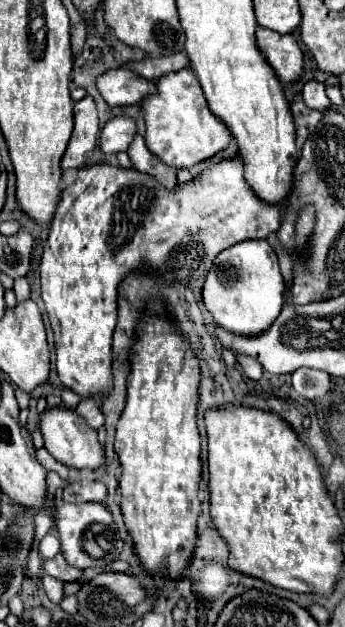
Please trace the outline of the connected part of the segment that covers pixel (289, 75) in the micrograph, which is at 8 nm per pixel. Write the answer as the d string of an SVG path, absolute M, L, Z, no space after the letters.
M268 28L256 30L258 46L282 82L298 82L304 74L304 54L292 34L278 34Z

